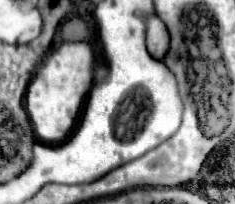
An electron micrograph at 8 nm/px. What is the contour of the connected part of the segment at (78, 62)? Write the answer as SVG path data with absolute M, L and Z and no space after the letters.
M64 42L40 62L26 90L26 110L38 140L58 144L66 138L78 118L84 96L92 86L92 62L94 56L88 42Z

